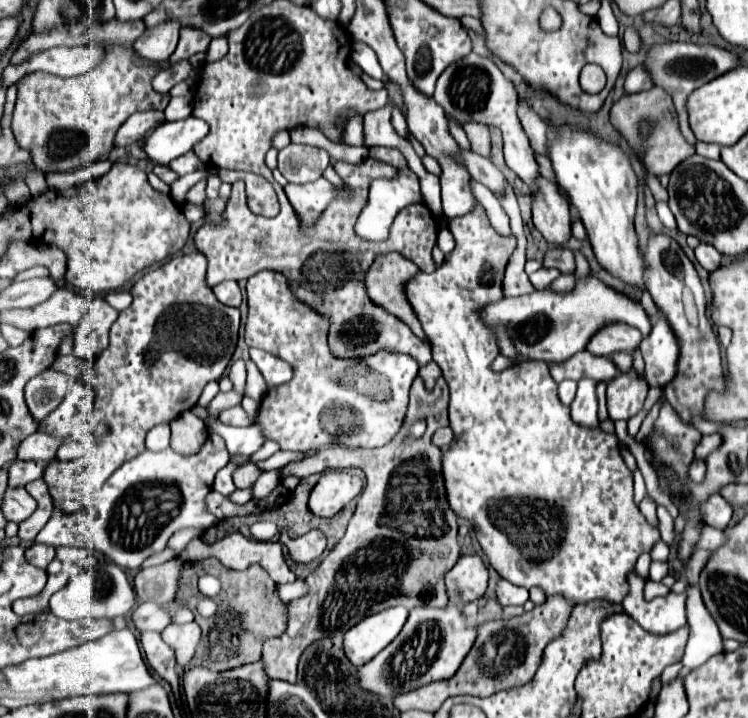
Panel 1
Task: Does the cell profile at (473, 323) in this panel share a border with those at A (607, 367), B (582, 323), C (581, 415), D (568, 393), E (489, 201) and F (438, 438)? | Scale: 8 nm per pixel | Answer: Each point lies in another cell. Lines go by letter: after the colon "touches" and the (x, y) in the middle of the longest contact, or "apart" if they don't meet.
A: touches (551, 375)
B: touches (488, 324)
C: touches (578, 424)
D: touches (559, 399)
E: touches (491, 224)
F: touches (452, 438)

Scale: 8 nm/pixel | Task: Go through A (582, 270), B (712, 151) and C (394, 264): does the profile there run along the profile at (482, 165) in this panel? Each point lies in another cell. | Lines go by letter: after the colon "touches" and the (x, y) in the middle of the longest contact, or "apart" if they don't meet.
A: apart
B: apart
C: apart

